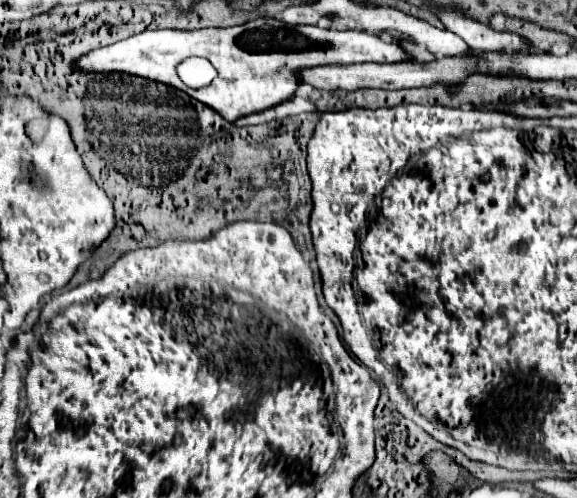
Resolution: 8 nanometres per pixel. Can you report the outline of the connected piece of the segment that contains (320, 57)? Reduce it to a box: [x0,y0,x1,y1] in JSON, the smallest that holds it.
[76,17,408,121]

